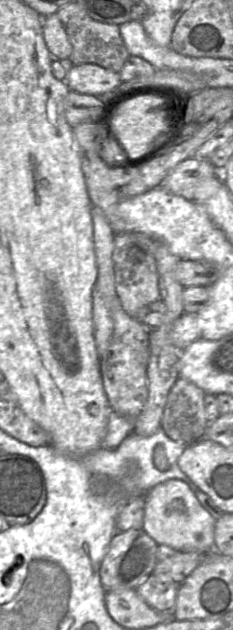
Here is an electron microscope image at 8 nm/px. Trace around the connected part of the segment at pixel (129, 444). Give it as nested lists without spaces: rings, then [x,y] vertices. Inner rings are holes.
[[[159,428],[153,435],[148,437],[131,433],[116,448],[98,448],[85,455],[70,455],[83,458],[86,469],[93,476],[103,475],[116,478],[123,482],[133,495],[147,495],[156,485],[170,479],[179,479],[187,483],[195,493],[198,486],[179,468],[178,460],[185,451],[187,445],[170,439],[166,433]],[[162,446],[167,458],[167,469],[160,470],[154,462],[154,450]]]

